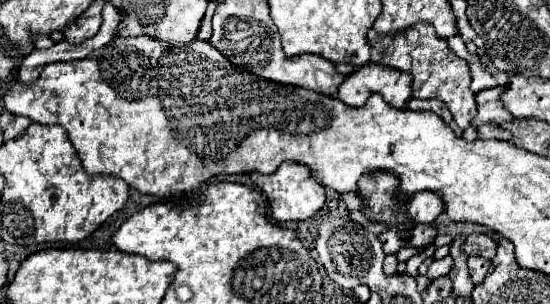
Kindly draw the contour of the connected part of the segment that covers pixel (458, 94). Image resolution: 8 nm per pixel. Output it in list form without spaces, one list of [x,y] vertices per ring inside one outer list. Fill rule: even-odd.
[[[417,22],[415,26],[403,30],[403,32],[397,32],[395,36],[391,34],[379,34],[375,30],[369,30],[369,40],[371,40],[371,62],[383,62],[385,66],[389,68],[397,68],[397,70],[403,70],[403,72],[409,72],[413,76],[413,98],[439,98],[441,102],[447,104],[447,108],[451,110],[457,126],[461,130],[465,130],[471,120],[475,118],[477,114],[477,106],[475,106],[475,94],[471,92],[469,84],[471,84],[471,70],[469,70],[469,64],[465,60],[461,60],[447,44],[447,40],[439,38],[435,34],[435,28],[431,28],[431,24],[427,22]]]

